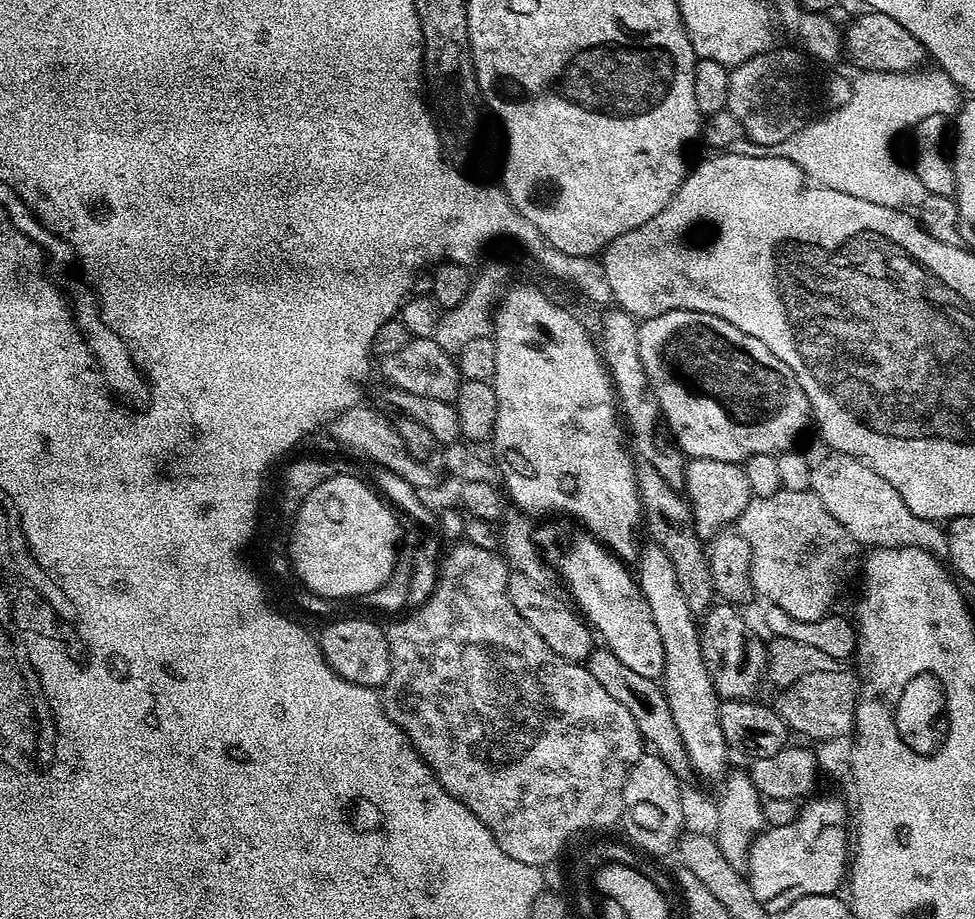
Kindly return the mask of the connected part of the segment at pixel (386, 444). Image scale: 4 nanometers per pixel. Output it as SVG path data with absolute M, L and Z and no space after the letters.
M364 407L347 408L335 417L330 424L333 438L344 448L369 456L381 469L401 475L410 486L419 490L430 487L436 480L435 474L432 473L431 463L419 460L414 454L410 454L410 450L406 450L400 437L399 427L395 423L391 424L378 409Z

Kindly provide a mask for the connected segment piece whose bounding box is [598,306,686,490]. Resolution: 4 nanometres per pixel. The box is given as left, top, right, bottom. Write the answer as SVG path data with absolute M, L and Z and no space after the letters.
M619 306L609 307L605 312L608 313L600 320L600 336L598 335L600 358L608 367L616 391L618 412L626 425L631 447L638 456L639 454L642 456L640 458L645 463L654 466L654 470L658 470L658 474L666 478L671 488L683 489L686 457L672 439L667 427L662 426L658 398L650 386L650 378L646 378L646 366L642 366L642 354L638 354L640 326L637 317Z

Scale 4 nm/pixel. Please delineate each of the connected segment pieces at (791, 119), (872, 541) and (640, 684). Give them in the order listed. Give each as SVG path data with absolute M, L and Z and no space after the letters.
M787 47L781 52L759 52L754 58L735 65L728 74L726 111L734 114L745 137L764 150L775 149L776 145L786 142L790 134L806 123L804 104L800 101L800 75L806 60L795 47Z
M831 452L821 465L812 469L811 484L811 491L821 499L822 506L861 546L920 548L937 558L947 557L948 538L943 527L914 515L890 482L852 455Z
M603 646L593 647L588 655L586 667L590 674L594 674L594 679L605 688L606 694L610 694L610 698L618 698L618 702L622 702L622 706L630 710L634 722L638 722L641 736L650 745L651 751L663 758L666 766L670 766L670 770L674 770L676 776L691 777L692 763L682 744L682 734L678 734L678 726L674 726L674 718L670 714L663 687L657 681L642 678L642 674L630 670L626 662L621 662L609 648Z

